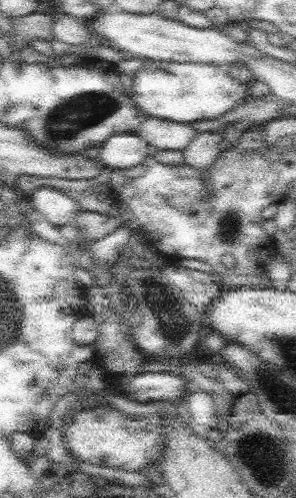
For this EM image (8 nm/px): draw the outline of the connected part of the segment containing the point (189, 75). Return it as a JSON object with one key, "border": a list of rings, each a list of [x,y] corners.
{"border":[[[147,61],[127,84],[135,107],[150,117],[176,123],[195,124],[205,119],[221,118],[250,98],[247,83],[233,79],[213,63]]]}

